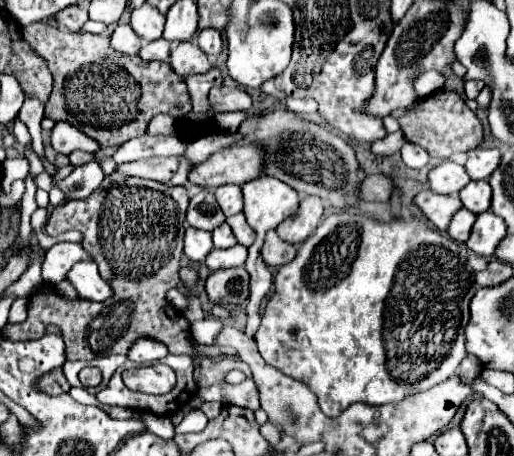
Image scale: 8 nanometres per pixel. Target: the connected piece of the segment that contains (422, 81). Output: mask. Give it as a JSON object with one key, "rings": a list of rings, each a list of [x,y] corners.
{"rings":[[[425,71],[425,73],[421,73],[415,79],[415,91],[417,91],[419,97],[427,97],[433,91],[441,89],[443,83],[445,83],[445,77],[443,75],[439,75],[437,71]]]}

